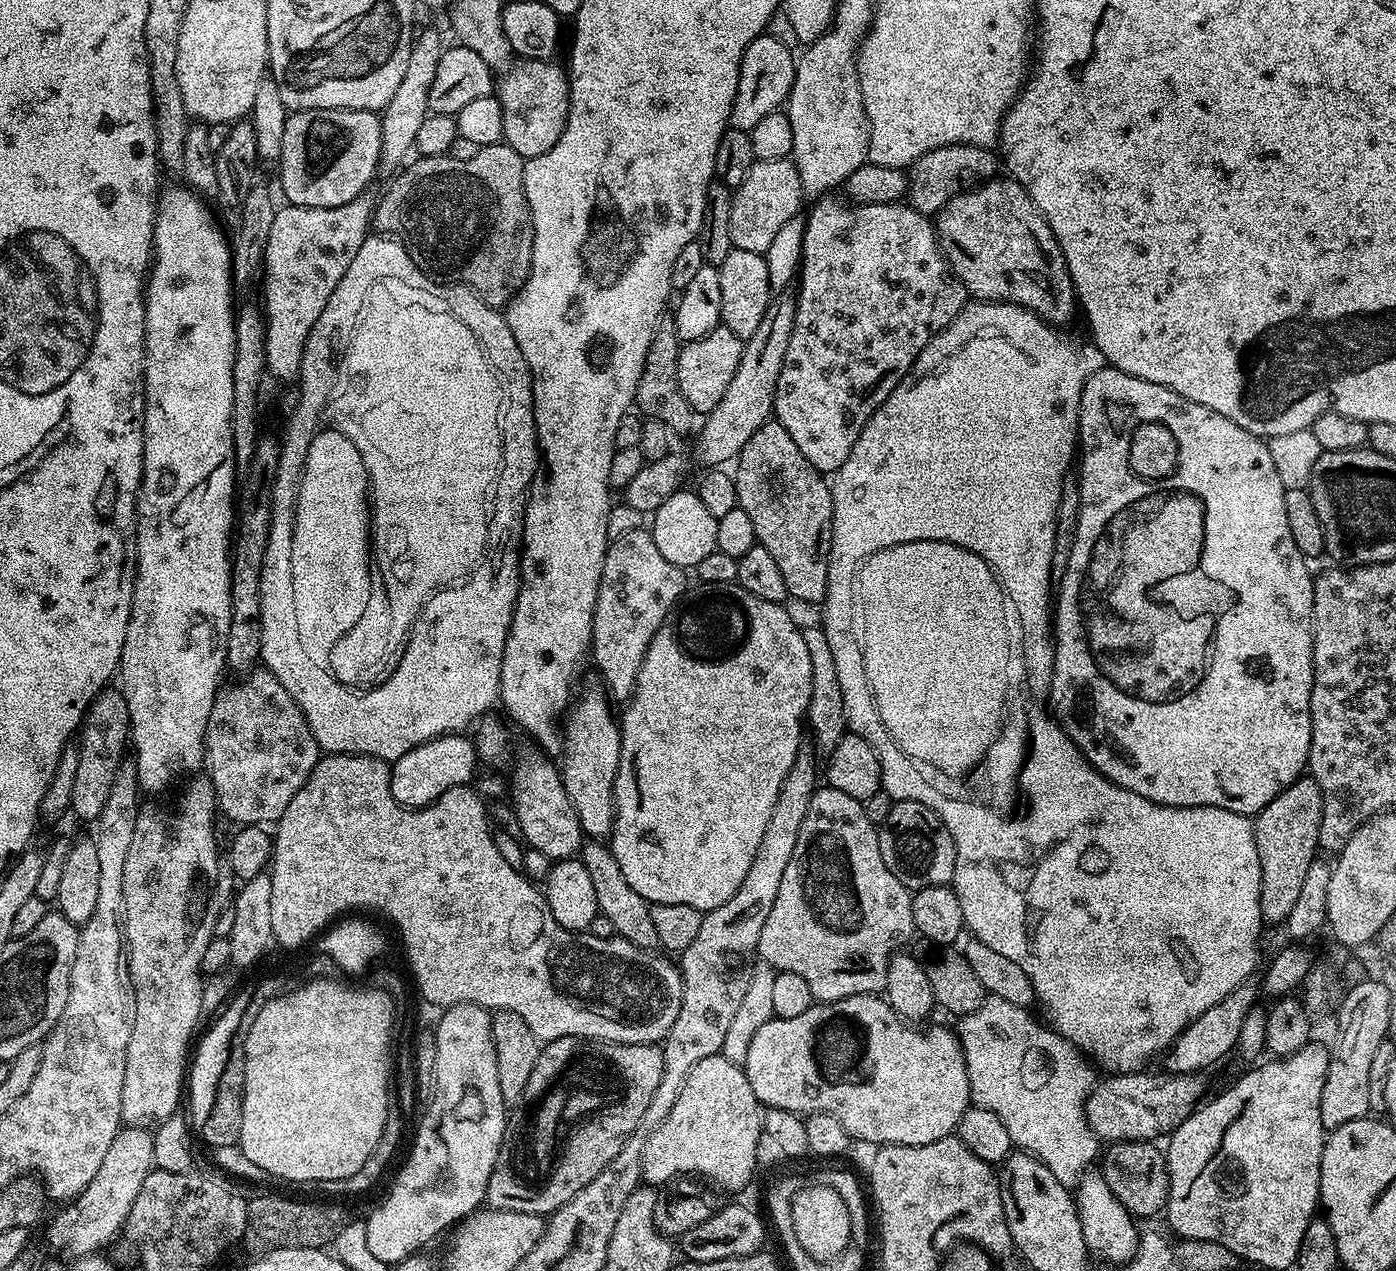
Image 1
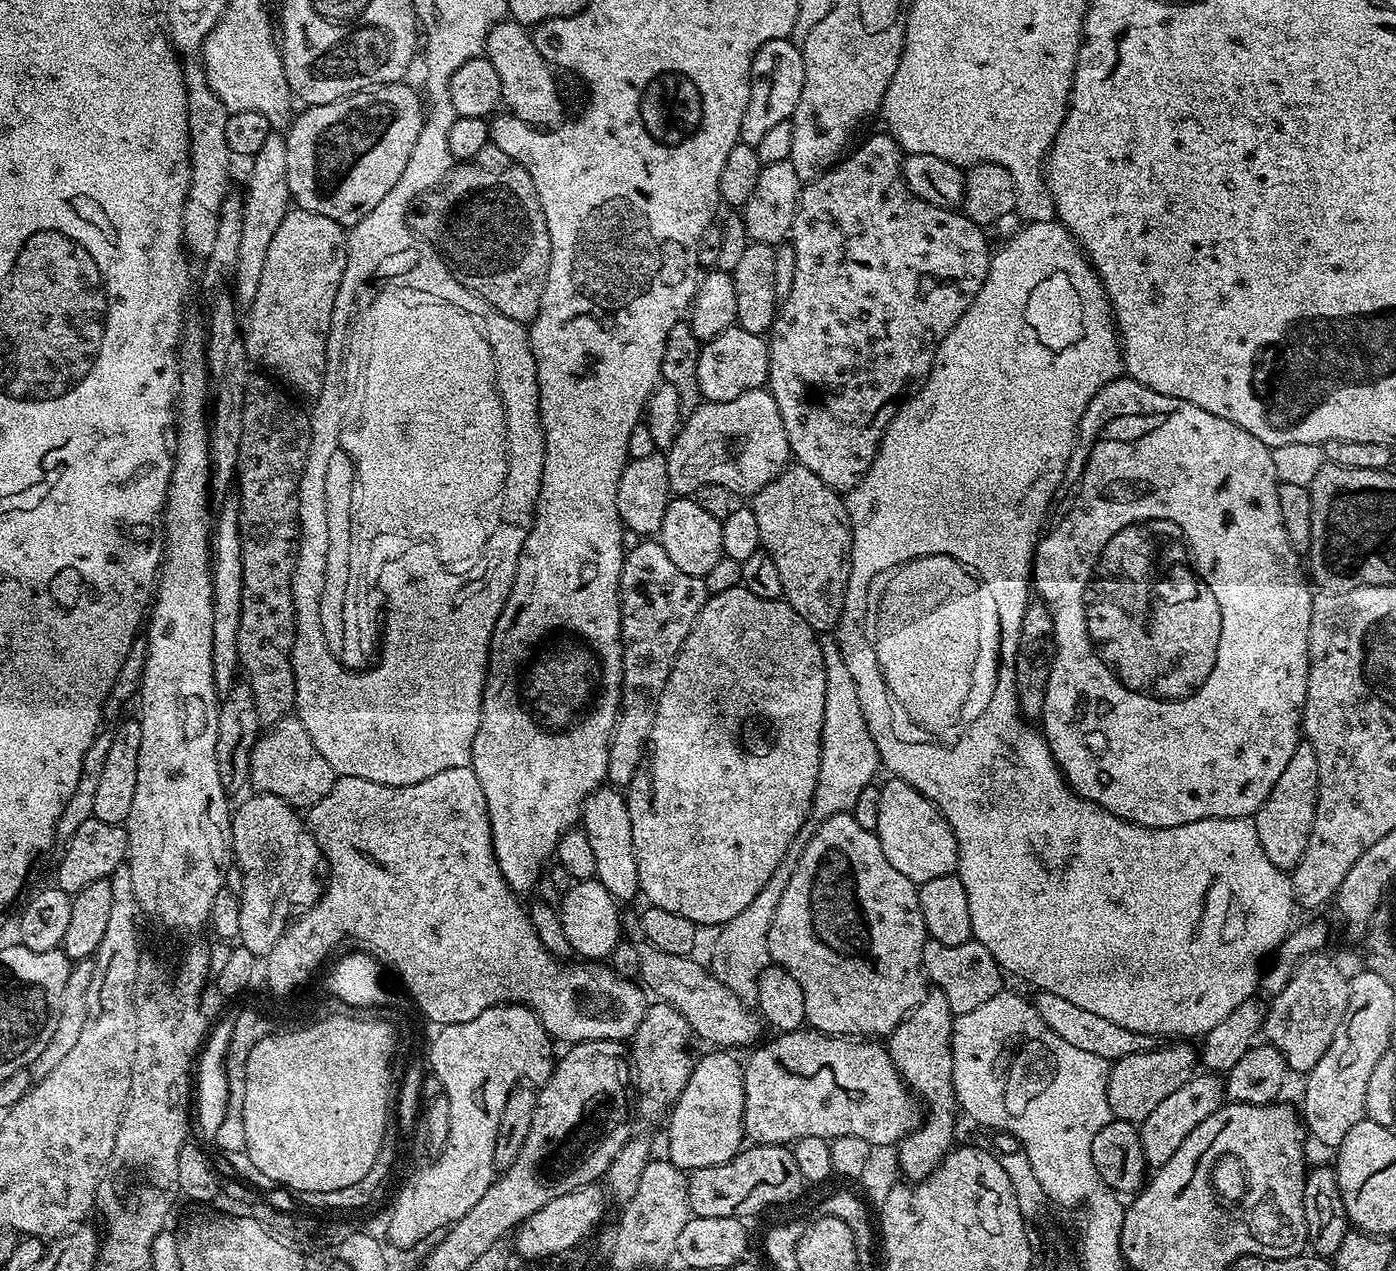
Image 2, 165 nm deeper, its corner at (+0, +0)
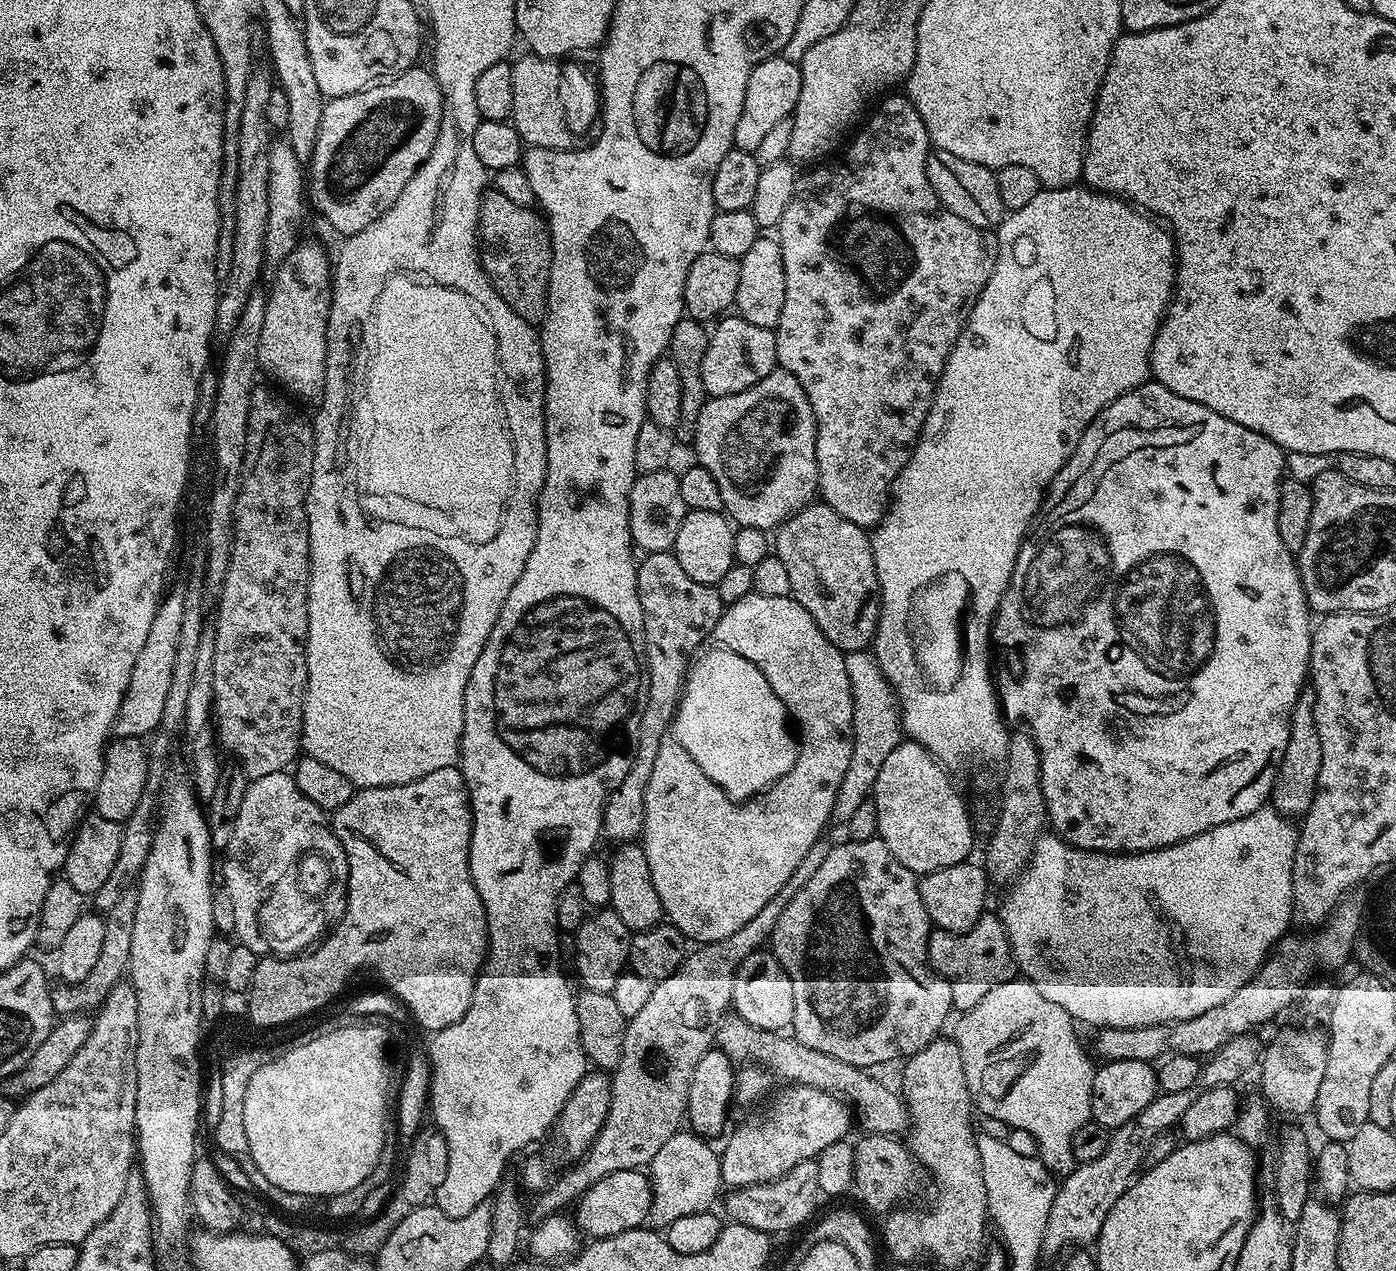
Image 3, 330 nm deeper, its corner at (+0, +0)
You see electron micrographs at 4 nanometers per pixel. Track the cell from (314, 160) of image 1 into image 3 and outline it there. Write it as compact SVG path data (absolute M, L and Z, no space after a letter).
M413 66L408 71L391 77L387 82L377 82L371 88L364 88L361 92L346 94L345 96L333 96L324 105L322 122L318 126L318 134L312 147L312 154L306 160L306 196L311 207L313 204L324 215L325 222L334 231L341 232L341 237L347 238L355 232L366 230L370 226L370 222L374 222L382 213L390 210L390 206L394 206L394 202L398 202L402 190L406 190L406 182L410 182L410 178L414 178L416 171L424 165L426 158L430 158L430 154L434 150L434 142L438 138L440 123L444 117L444 96L440 92L440 84L437 83L431 71L427 67L420 67Z

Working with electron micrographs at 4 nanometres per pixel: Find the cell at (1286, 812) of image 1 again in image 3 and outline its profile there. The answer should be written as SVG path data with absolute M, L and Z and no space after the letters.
M1305 690L1296 699L1290 738L1286 742L1286 750L1282 754L1282 762L1276 771L1276 781L1272 787L1271 807L1285 818L1303 818L1316 797L1318 770L1322 770L1322 742L1318 742L1318 726L1314 722L1315 697L1311 690Z

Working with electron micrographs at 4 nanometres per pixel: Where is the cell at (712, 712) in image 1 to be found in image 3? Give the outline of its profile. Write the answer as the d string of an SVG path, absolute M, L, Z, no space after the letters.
M752 591L746 598L738 598L736 602L727 605L721 611L714 629L714 640L719 647L733 651L734 654L741 655L742 658L750 661L760 674L765 676L766 682L784 703L785 710L798 729L798 755L789 772L777 780L763 795L759 798L749 799L747 802L737 802L702 772L698 764L694 762L694 758L675 738L665 738L658 746L658 756L654 758L654 770L650 770L650 786L646 790L642 847L646 854L646 866L650 866L652 885L658 892L660 907L667 923L682 930L682 934L686 934L689 941L700 946L718 943L724 938L729 938L735 932L740 933L742 926L746 926L746 922L750 922L750 918L754 918L754 914L758 914L758 910L762 910L762 906L766 906L766 902L770 902L774 898L774 894L778 894L778 890L782 890L782 886L786 886L786 882L790 882L790 874L794 874L794 870L798 870L798 866L804 861L806 854L810 854L813 846L822 839L828 820L833 819L832 811L836 805L838 786L842 782L842 774L846 774L846 766L850 766L850 750L852 749L852 741L848 737L852 723L852 687L844 665L845 653L835 648L826 638L826 634L822 634L822 630L818 630L814 618L810 618L810 614L806 614L806 610L797 600L792 599L791 596L766 598L762 594Z

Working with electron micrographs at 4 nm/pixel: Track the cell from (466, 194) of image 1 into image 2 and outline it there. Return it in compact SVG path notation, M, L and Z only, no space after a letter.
M474 162L457 163L442 183L437 184L434 188L429 188L426 192L421 192L419 196L415 197L408 214L408 227L421 240L433 244L436 251L444 257L444 261L448 263L449 268L458 278L458 282L462 282L462 286L466 290L478 294L486 303L494 306L494 310L506 314L506 318L514 318L521 322L531 322L536 317L542 302L542 294L546 290L552 247L550 246L550 230L546 226L546 214L542 210L538 190L534 190L534 178L530 178L530 174L525 168L509 166L506 170L482 170L482 166L478 166Z

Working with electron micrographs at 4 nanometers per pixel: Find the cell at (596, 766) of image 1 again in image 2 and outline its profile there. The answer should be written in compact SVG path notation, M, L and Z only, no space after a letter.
M615 786L595 788L584 800L582 827L594 849L595 879L610 890L617 902L632 900L640 892L638 862L634 858L634 830L630 830L630 810L625 793Z

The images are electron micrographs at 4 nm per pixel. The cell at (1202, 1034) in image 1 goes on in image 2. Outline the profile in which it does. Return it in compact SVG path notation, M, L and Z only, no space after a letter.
M1168 1042L1163 1046L1151 1048L1142 1054L1130 1054L1126 1058L1115 1061L1108 1070L1108 1101L1113 1117L1117 1120L1141 1122L1148 1114L1153 1113L1154 1106L1164 1101L1174 1090L1185 1085L1186 1081L1198 1072L1198 1052L1188 1042Z

